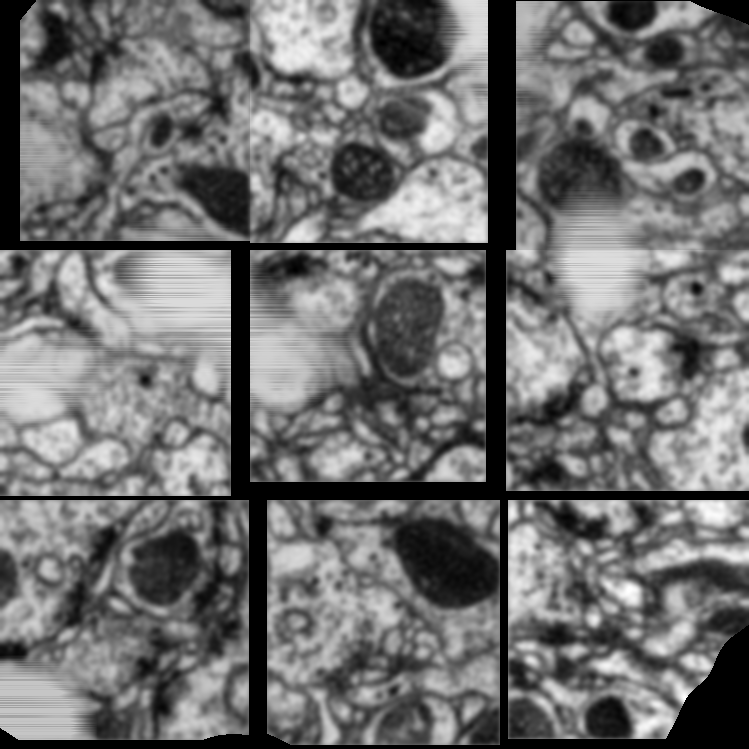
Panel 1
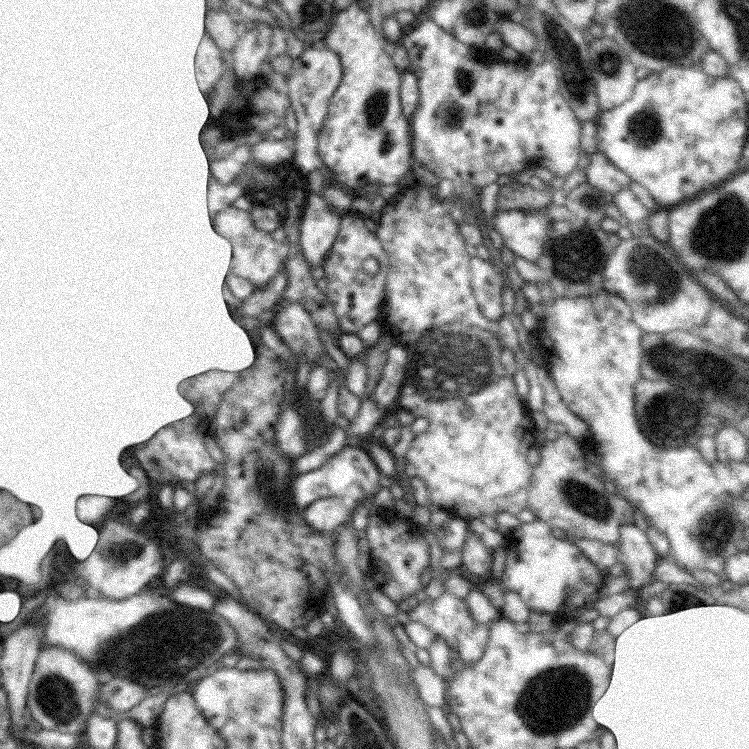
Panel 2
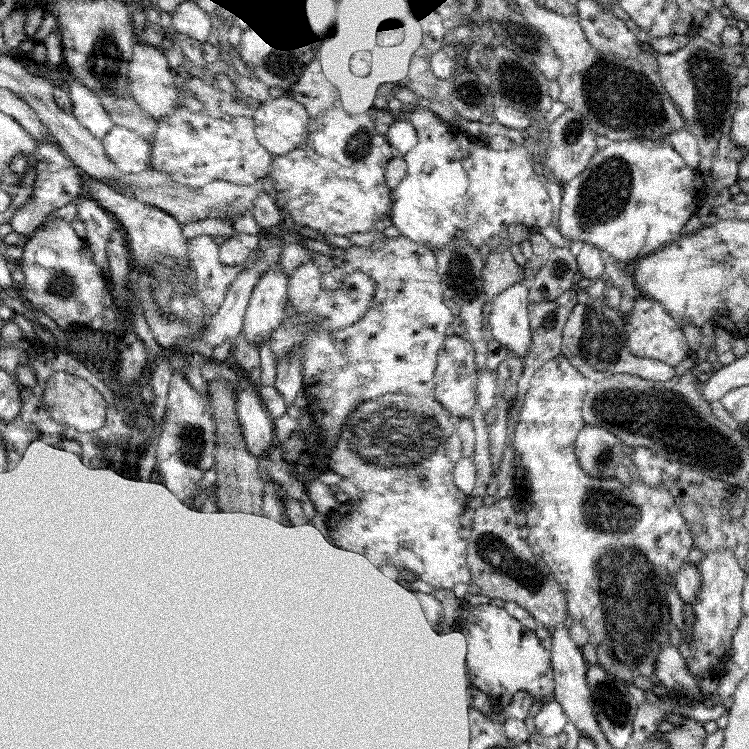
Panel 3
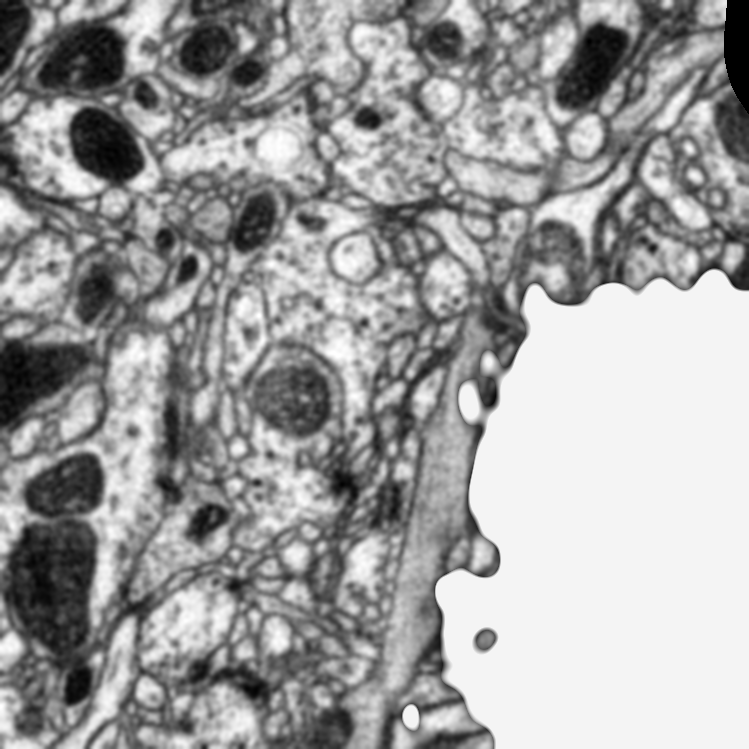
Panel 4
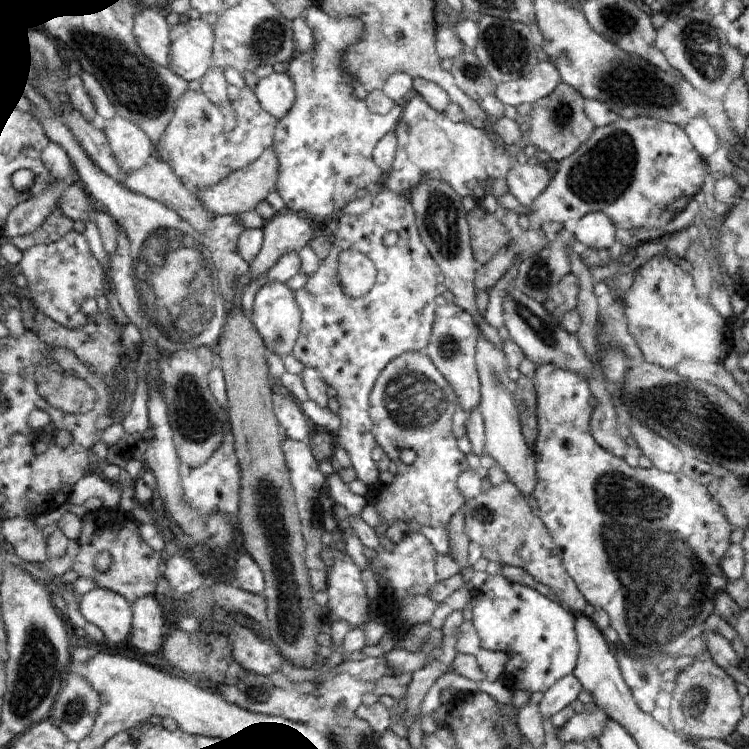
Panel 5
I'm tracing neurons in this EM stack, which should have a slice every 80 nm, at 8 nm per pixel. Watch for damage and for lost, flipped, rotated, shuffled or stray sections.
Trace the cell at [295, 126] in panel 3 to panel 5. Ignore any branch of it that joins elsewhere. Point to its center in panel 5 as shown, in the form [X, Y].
[275, 93]

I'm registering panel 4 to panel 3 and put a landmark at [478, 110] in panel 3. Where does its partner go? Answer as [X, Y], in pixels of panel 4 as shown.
[241, 82]

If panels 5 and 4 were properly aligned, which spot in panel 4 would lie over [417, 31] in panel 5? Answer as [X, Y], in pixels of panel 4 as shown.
[303, 43]

